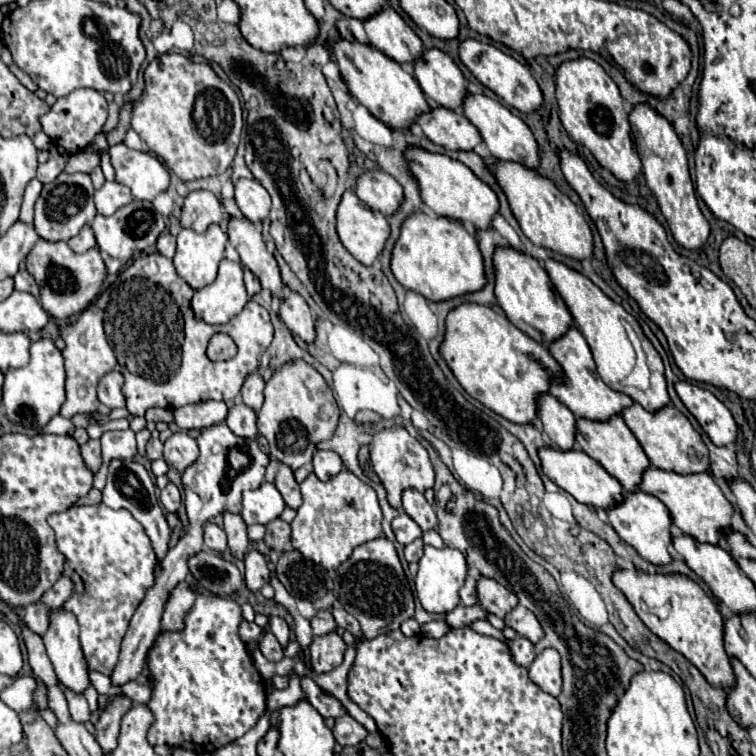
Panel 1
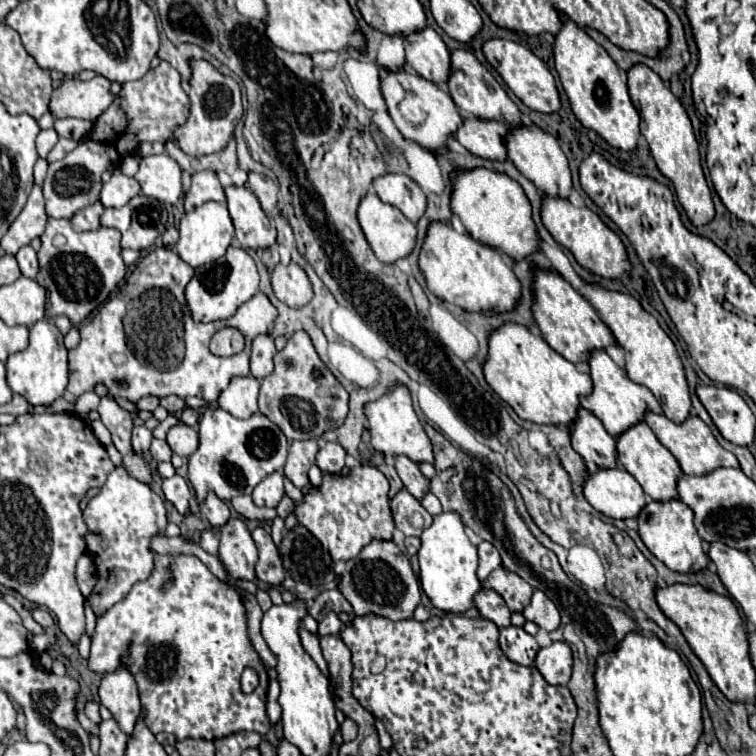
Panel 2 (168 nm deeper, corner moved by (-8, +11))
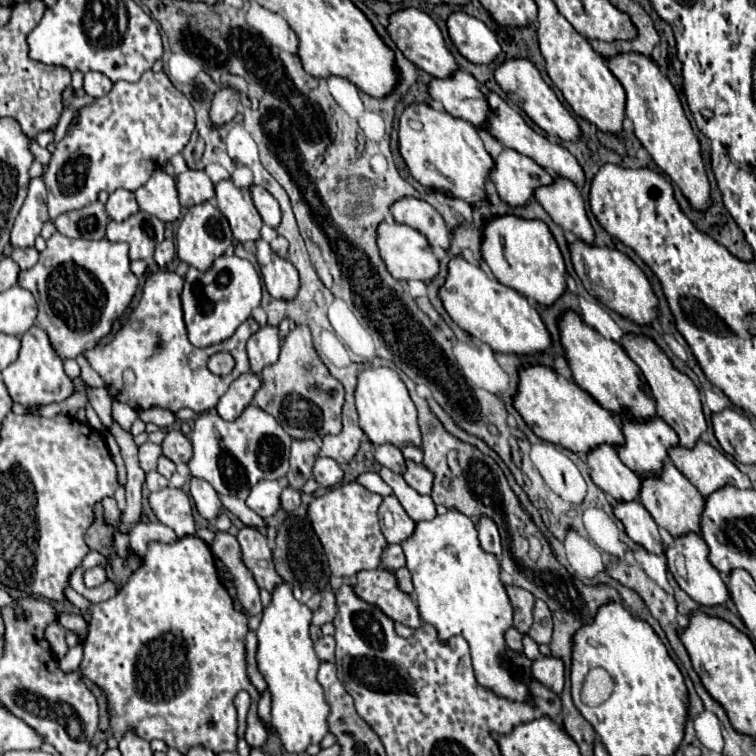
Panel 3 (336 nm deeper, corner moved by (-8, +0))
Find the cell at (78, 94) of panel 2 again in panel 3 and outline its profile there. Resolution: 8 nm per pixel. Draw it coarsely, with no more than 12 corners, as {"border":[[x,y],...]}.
{"border":[[100,72],[84,76],[84,92],[104,96],[112,82]]}

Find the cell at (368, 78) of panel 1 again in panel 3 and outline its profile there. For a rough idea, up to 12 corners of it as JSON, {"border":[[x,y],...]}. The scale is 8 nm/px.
{"border":[[410,104],[398,150],[422,186],[470,204],[494,162],[474,124]]}

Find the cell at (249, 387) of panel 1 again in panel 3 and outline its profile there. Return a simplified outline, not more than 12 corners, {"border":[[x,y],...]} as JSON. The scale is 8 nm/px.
{"border":[[262,326],[248,340],[250,370],[276,362],[280,340],[276,326]]}

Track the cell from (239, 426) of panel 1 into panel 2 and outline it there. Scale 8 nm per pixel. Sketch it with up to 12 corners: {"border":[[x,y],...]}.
{"border":[[234,377],[216,405],[238,419],[258,411],[256,377]]}

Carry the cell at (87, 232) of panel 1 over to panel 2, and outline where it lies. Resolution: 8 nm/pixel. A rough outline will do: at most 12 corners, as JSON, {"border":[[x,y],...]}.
{"border":[[100,201],[76,211],[76,231],[98,229],[104,205]]}

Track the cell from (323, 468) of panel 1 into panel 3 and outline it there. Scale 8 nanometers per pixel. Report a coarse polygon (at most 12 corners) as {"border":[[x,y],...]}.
{"border":[[318,458],[314,478],[332,488],[342,480],[342,468],[332,458]]}

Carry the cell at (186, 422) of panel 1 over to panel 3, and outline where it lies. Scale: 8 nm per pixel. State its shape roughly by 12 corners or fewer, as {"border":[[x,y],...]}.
{"border":[[164,408],[142,410],[144,422],[170,428],[176,416]]}

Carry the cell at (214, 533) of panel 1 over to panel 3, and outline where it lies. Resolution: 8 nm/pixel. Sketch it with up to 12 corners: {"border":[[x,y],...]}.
{"border":[[192,478],[190,494],[202,518],[218,518],[222,510],[216,490]]}

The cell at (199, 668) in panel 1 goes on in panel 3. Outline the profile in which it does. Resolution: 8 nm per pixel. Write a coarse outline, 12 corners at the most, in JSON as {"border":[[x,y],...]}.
{"border":[[150,542],[92,608],[80,670],[118,740],[180,754],[268,730],[248,616],[210,548]]}

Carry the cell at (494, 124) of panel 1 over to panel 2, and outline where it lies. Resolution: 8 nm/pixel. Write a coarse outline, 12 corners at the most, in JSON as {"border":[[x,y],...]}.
{"border":[[538,127],[510,129],[508,159],[542,195],[570,197],[558,141]]}

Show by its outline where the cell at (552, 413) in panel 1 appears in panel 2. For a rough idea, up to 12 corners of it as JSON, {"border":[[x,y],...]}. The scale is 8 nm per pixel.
{"border":[[590,411],[570,427],[572,447],[590,467],[618,465],[616,439]]}

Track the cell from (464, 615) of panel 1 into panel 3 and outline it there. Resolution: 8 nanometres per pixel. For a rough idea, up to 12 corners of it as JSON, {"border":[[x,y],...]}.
{"border":[[516,628],[504,634],[506,646],[522,652],[522,634]]}

